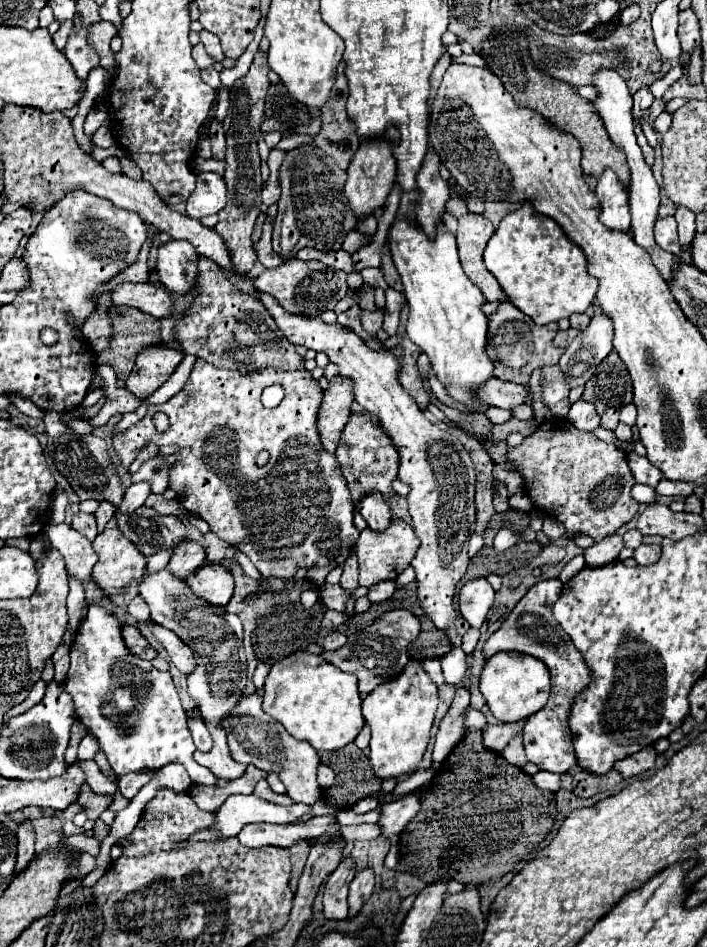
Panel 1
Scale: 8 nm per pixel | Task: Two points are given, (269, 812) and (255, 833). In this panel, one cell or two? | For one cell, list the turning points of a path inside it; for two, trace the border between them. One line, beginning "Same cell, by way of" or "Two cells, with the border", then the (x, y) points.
Two cells, with the border (238, 837), (238, 834), (242, 831), (242, 828), (246, 824), (256, 822), (265, 822), (272, 824), (289, 824), (296, 822)

